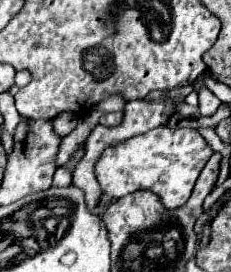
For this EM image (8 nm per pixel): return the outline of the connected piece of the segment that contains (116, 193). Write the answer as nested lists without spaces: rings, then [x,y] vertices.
[[[157,127],[157,131],[109,147],[97,161],[95,175],[103,193],[111,199],[121,199],[135,191],[151,191],[167,209],[179,209],[191,197],[195,181],[211,155],[213,149],[195,129]]]

